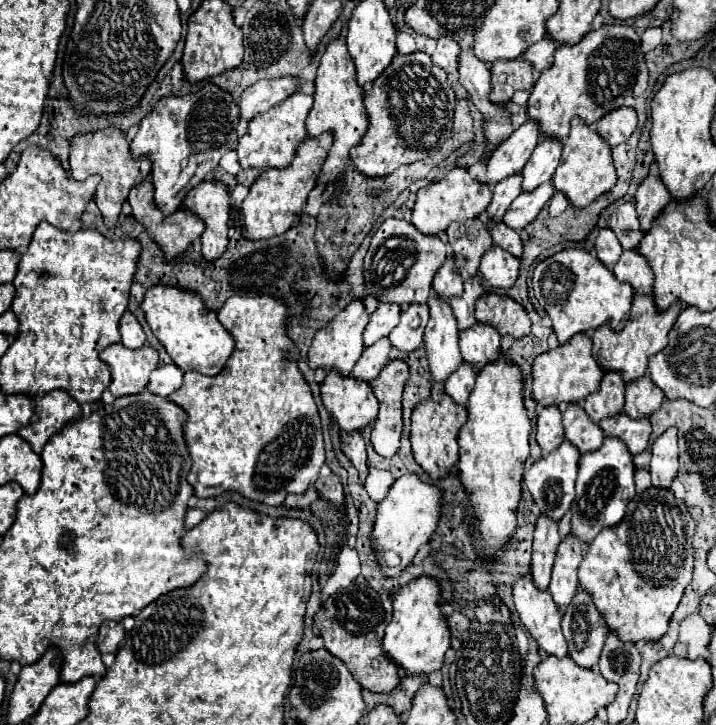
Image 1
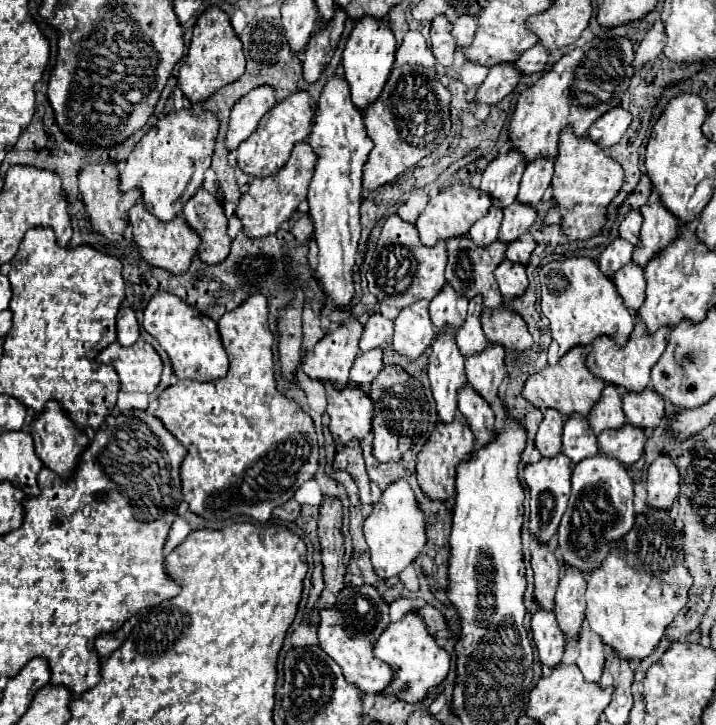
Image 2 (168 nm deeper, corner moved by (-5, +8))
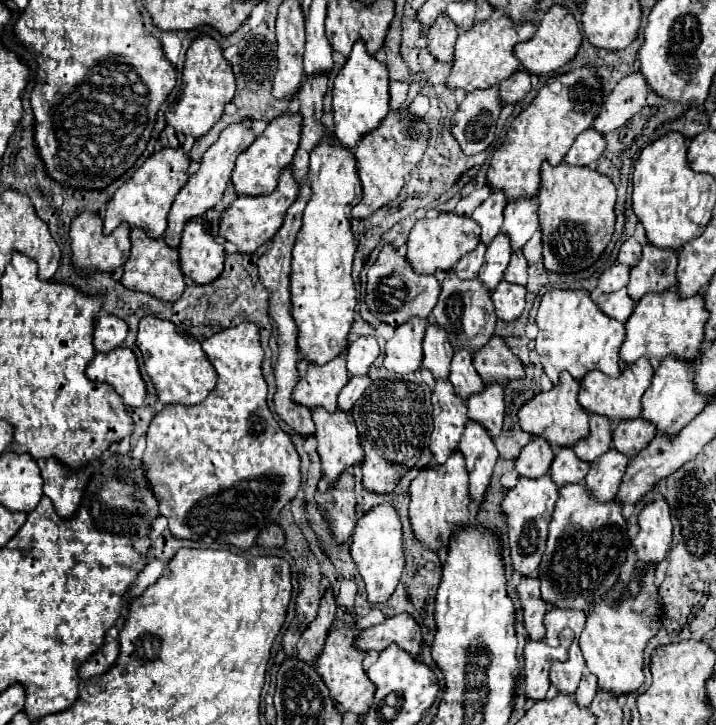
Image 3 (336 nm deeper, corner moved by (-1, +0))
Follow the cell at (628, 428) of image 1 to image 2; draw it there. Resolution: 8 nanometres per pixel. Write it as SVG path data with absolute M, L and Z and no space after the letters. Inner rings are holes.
M624 424L616 430L604 430L604 434L598 436L598 444L604 454L616 454L620 462L630 466L644 454L646 434L644 428Z

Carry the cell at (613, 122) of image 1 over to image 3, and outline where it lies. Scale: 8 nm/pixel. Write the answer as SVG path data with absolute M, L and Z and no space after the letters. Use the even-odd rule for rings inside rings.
M588 128L584 130L572 144L572 148L568 150L568 154L564 156L564 164L568 166L594 166L596 160L602 156L606 148L606 140L602 134L596 134L596 130Z

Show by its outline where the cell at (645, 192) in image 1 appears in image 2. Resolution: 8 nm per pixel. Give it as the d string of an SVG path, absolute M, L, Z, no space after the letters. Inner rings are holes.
M656 192L652 194L652 198L654 198L652 202L646 202L640 208L644 222L640 228L640 240L638 240L634 256L632 256L632 260L640 266L646 266L646 262L648 262L648 258L652 258L652 254L662 250L672 238L676 238L678 224L680 224L678 218L674 218L674 214L664 208L664 204L660 202Z

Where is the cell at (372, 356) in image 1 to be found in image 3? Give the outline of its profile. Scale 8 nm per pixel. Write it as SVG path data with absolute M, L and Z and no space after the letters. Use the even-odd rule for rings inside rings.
M360 376L360 378L350 378L350 382L342 388L342 392L338 394L338 410L342 412L350 412L356 404L356 400L364 394L364 390L372 384L372 380L368 376Z

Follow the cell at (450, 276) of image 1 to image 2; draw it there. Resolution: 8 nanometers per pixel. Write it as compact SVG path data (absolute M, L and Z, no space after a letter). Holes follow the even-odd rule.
M446 284L430 302L430 318L440 332L446 324L450 324L454 330L458 330L460 322L464 322L468 298L464 294L458 294L450 284Z

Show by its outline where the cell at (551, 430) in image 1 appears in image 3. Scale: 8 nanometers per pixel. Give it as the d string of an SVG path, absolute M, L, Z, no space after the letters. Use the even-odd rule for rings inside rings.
M532 438L532 442L520 452L514 468L522 478L540 478L548 474L554 450L544 442L544 438Z

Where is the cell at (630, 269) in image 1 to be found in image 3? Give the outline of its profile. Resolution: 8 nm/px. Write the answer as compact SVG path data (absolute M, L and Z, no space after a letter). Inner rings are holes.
M618 290L616 294L602 294L602 296L598 296L596 304L606 316L610 316L610 318L622 322L622 324L630 318L630 314L636 306L636 302L632 302L628 298L626 290Z

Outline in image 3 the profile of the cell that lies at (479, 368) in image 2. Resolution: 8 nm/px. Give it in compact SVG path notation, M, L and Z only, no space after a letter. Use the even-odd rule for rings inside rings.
M486 386L480 394L468 400L468 418L484 426L492 438L500 434L504 422L502 396L502 386Z

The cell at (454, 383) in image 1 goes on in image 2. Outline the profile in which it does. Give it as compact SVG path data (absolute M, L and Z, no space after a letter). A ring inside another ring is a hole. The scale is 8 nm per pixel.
M464 384L458 390L458 410L466 416L476 444L484 446L494 436L494 412L488 402L470 384Z

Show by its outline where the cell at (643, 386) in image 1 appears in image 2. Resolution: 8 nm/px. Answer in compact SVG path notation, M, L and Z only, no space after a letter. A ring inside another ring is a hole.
M644 388L640 392L624 392L622 402L626 422L640 428L656 428L664 414L664 398L652 388Z

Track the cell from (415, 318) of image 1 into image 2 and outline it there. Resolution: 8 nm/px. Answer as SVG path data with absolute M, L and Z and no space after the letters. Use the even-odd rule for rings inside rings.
M420 300L412 306L400 310L394 322L394 350L408 360L418 358L436 336L436 330L428 316L428 302Z

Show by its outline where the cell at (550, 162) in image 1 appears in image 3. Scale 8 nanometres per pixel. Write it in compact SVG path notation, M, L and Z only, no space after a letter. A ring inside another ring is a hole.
M520 198L520 202L510 202L504 208L504 224L500 232L510 238L512 252L522 250L522 246L532 238L536 230L536 198Z

